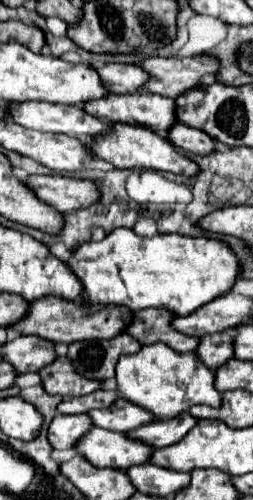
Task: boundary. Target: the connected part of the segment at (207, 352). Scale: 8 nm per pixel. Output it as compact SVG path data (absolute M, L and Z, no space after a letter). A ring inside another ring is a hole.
M233 330L231 332L217 332L217 334L207 334L199 338L199 348L195 350L197 358L211 370L219 368L233 356Z

